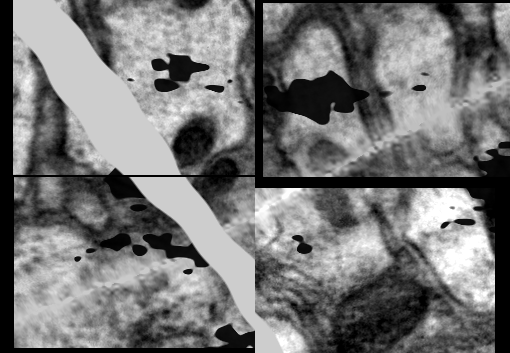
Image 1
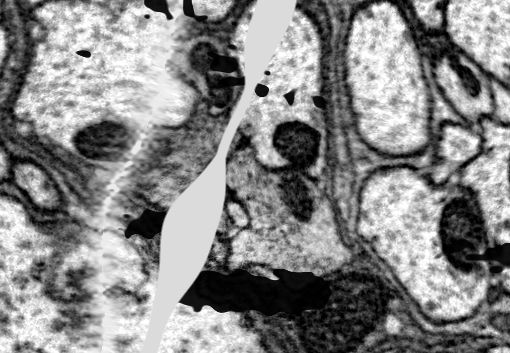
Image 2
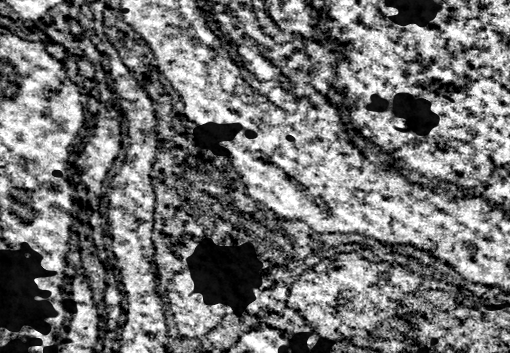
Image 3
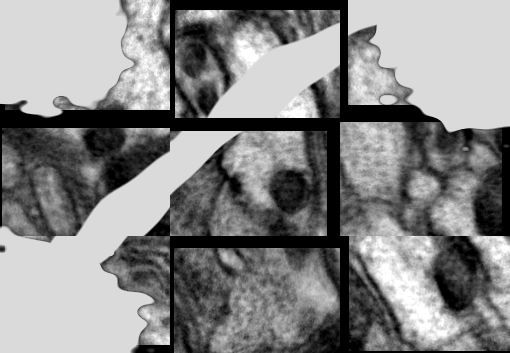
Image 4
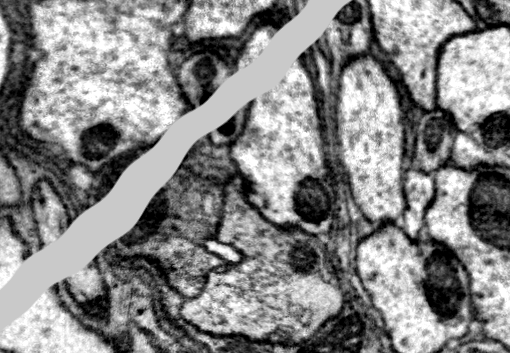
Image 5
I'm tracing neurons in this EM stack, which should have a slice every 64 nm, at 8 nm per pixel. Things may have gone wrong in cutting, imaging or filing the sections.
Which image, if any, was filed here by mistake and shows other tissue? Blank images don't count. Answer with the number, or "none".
3

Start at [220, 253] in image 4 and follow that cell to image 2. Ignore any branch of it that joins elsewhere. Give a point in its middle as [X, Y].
[240, 218]

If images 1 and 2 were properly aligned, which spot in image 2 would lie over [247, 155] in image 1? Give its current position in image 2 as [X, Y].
[187, 134]

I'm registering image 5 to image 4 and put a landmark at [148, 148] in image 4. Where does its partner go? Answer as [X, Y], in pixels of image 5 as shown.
[143, 143]

